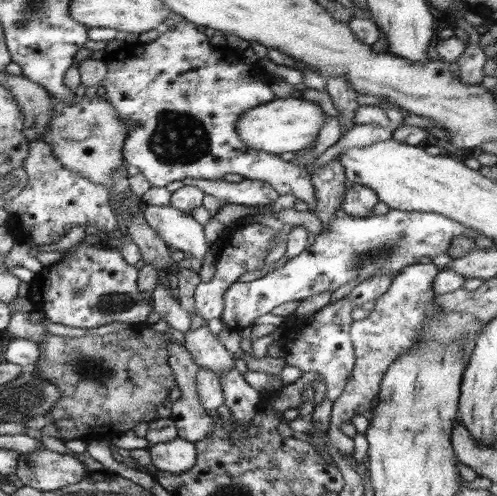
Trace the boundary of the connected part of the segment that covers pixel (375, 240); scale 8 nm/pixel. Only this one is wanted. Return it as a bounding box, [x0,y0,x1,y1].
[219,209,479,331]

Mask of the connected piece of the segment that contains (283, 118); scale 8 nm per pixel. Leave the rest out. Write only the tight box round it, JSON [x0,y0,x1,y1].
[238,97,327,155]

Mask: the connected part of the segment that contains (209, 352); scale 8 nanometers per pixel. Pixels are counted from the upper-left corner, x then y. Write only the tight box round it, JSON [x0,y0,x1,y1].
[185,325,235,380]

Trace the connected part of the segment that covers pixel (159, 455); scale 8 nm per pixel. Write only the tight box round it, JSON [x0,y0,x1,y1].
[147,438,198,473]

